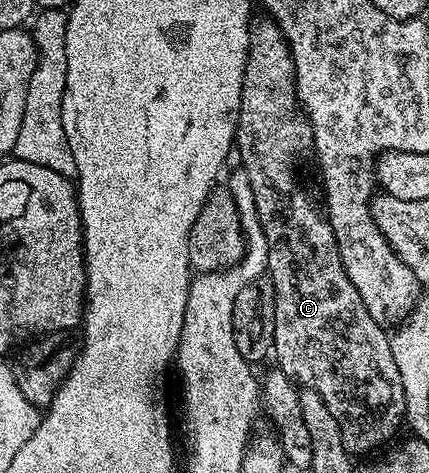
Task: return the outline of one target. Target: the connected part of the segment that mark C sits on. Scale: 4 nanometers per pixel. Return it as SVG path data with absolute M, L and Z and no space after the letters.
M268 17L250 22L248 55L244 67L240 115L237 118L234 146L239 153L240 166L247 173L251 185L254 214L269 246L267 278L275 289L275 333L272 354L277 355L276 366L302 388L319 393L331 409L331 417L339 425L343 449L351 457L368 456L376 447L384 448L389 438L403 427L405 390L399 365L395 365L393 345L386 328L373 320L359 297L359 289L351 285L335 233L320 204L301 185L295 165L305 154L313 151L314 131L300 108L297 97L294 61L289 44L277 23Z

